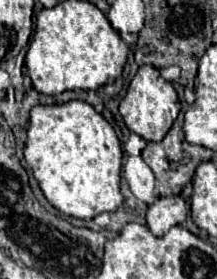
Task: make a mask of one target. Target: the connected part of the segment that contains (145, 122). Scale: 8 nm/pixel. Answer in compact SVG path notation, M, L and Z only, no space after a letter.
M142 65L138 69L138 73L128 85L124 101L120 103L120 115L124 117L128 129L138 133L146 141L162 141L172 123L176 121L178 111L180 111L180 101L172 83L166 81L160 75L160 71L152 65Z

